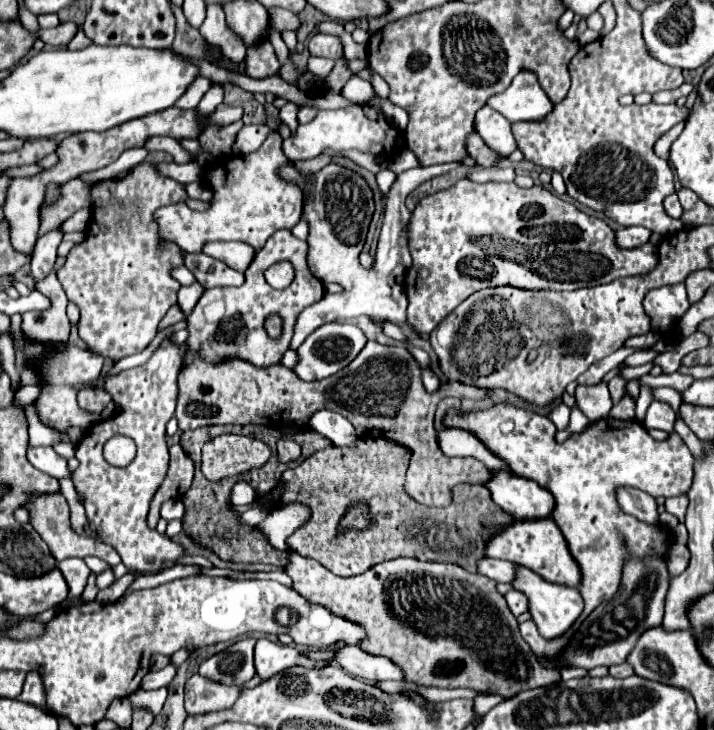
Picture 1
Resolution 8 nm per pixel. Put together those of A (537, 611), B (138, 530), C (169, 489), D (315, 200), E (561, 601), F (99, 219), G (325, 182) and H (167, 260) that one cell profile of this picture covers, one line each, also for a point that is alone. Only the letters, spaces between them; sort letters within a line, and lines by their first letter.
A E
B
C
D G
F H

